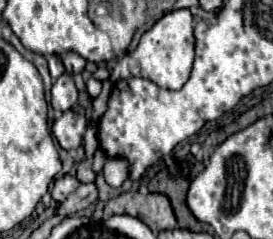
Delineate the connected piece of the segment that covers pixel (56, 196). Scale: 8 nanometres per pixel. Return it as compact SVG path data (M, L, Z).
M64 175L62 179L56 179L54 189L52 189L52 199L58 203L64 201L78 185L80 185L80 181L74 175Z

